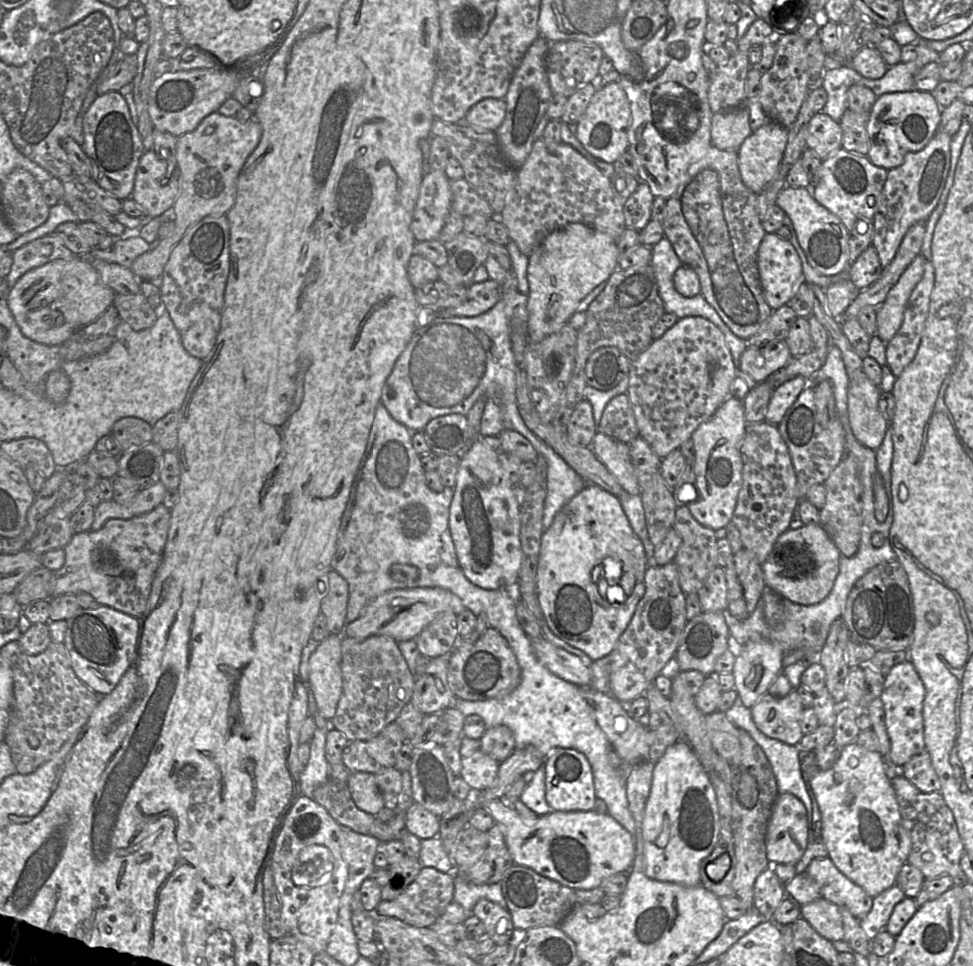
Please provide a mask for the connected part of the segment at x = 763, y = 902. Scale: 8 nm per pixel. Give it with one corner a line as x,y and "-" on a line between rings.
768,866
754,884
753,907
767,920
772,920
773,913
786,897
784,883

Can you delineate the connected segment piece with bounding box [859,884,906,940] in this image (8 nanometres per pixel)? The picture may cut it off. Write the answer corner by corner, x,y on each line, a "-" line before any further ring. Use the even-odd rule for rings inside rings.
896,884
873,898
871,910
859,920
869,940
873,940
881,930
885,929
895,905
904,898
905,894

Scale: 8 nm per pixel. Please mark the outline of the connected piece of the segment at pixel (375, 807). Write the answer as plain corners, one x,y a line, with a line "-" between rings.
368,772
350,773
348,788
356,806
373,816
384,807
384,798
377,783
377,776

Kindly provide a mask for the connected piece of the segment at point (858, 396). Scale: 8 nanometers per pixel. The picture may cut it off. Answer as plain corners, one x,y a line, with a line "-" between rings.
863,369
855,370
849,379
849,421
856,439
864,446
877,450
888,429
888,421
879,410
881,394

